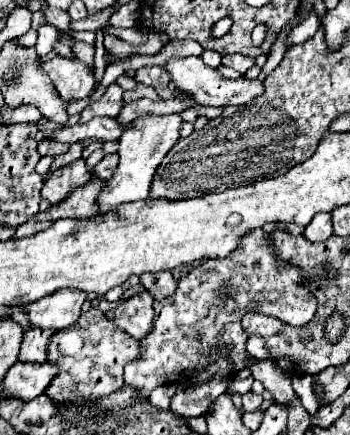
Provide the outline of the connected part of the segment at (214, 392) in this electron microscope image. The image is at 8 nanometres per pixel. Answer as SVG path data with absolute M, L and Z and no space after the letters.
M211 378L203 384L191 384L191 388L177 388L175 396L171 398L171 410L181 416L203 416L211 402L221 396L231 378Z

